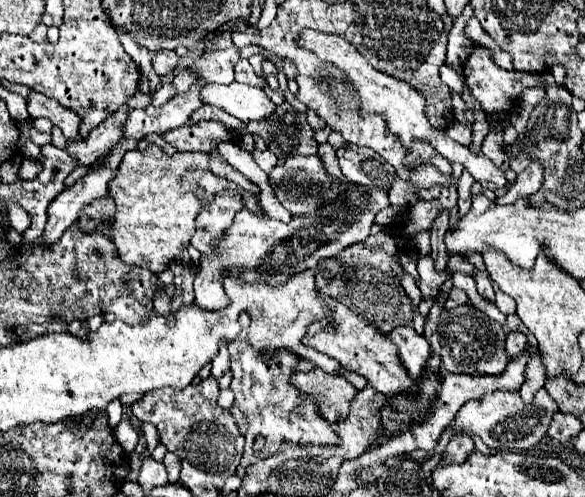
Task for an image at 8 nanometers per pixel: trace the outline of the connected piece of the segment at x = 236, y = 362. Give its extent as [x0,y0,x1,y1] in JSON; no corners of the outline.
[228,314,340,478]

